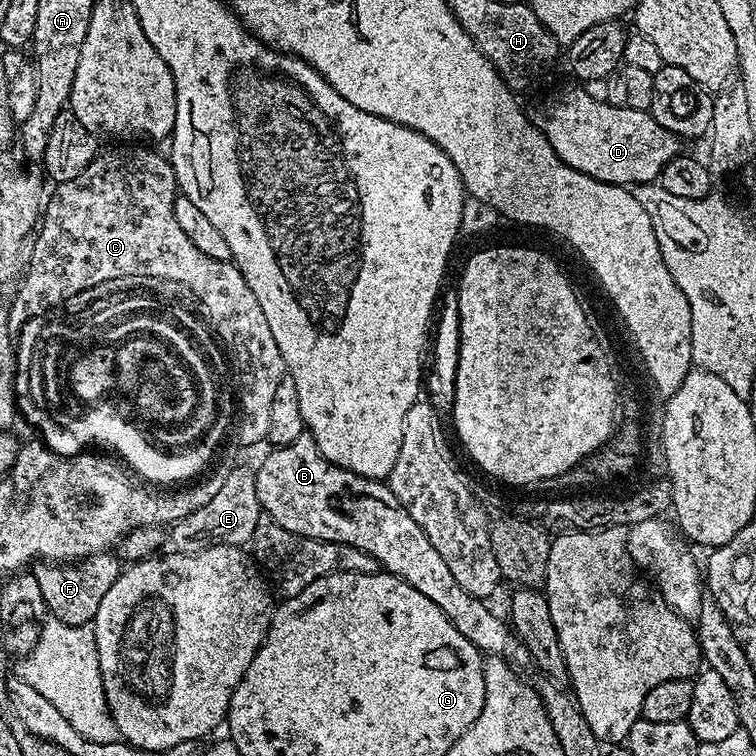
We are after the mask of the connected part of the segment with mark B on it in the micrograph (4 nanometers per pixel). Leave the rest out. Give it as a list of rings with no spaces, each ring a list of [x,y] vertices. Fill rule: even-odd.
[[[310,435],[271,449],[272,453],[255,469],[258,502],[275,524],[290,530],[297,538],[325,540],[327,544],[345,544],[366,553],[383,571],[410,582],[418,594],[426,594],[450,622],[485,657],[506,661],[517,670],[533,667],[526,646],[512,631],[503,615],[495,616],[485,601],[466,594],[458,586],[442,554],[434,550],[430,538],[406,514],[402,502],[394,498],[384,480],[371,480],[329,462]]]

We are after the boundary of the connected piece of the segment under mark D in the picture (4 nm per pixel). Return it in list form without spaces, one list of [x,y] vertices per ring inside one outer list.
[[[582,86],[568,88],[565,92],[556,92],[553,96],[546,97],[544,104],[531,109],[530,119],[536,127],[544,131],[544,137],[548,139],[550,146],[554,146],[554,154],[558,154],[558,158],[562,158],[566,166],[607,184],[651,184],[659,177],[662,166],[666,166],[666,162],[682,152],[681,141],[670,130],[666,130],[666,126],[658,126],[651,112],[599,104],[590,98],[590,94],[586,94]]]

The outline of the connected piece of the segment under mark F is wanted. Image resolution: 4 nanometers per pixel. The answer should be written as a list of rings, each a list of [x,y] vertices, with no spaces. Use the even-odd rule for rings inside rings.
[[[111,551],[75,562],[40,562],[34,568],[47,615],[58,622],[66,622],[66,626],[92,624],[98,614],[98,606],[102,606],[102,598],[110,591],[110,586],[118,582],[121,571],[121,557]]]

